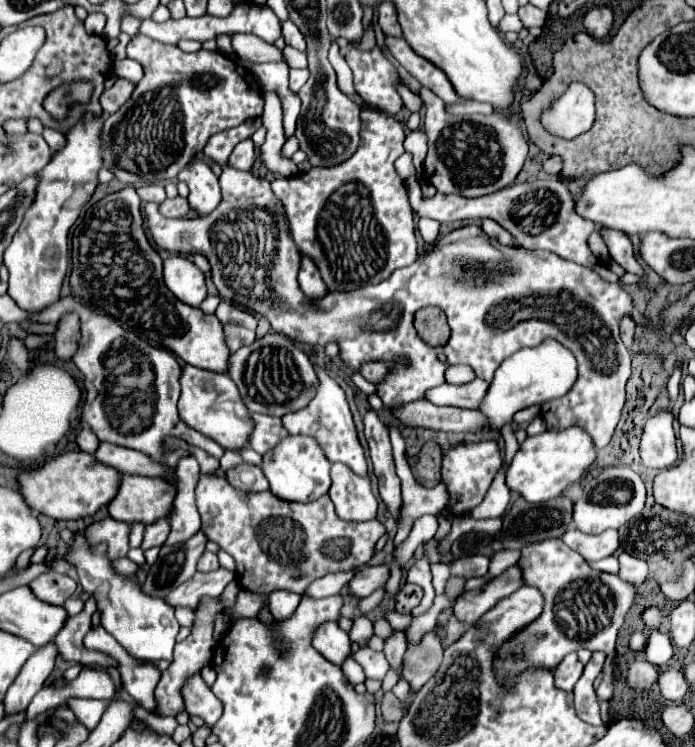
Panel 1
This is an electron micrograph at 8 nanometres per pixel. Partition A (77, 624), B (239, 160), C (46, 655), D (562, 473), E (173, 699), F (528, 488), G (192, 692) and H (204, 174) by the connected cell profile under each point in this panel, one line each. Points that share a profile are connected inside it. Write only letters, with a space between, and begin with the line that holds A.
A
B
C
D F
E
G
H

